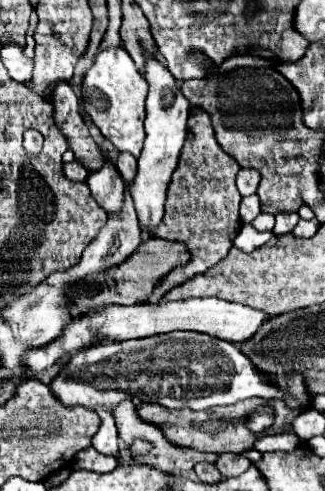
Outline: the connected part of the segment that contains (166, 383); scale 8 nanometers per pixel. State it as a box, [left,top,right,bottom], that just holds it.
[50,332,300,456]

